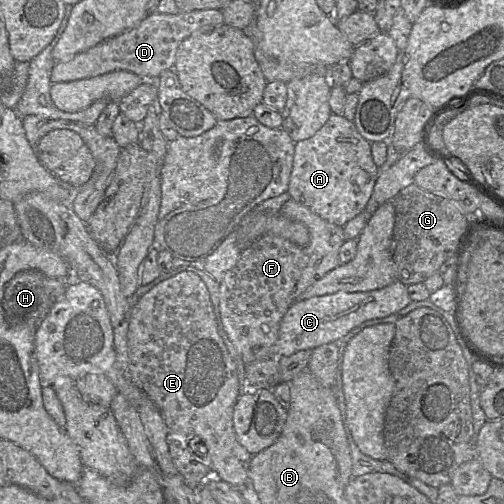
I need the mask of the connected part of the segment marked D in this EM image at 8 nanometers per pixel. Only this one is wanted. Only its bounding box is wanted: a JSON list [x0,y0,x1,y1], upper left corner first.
[51,9,224,83]

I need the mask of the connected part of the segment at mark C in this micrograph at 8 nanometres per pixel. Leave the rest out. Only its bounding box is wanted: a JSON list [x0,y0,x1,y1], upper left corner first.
[274,280,410,358]

